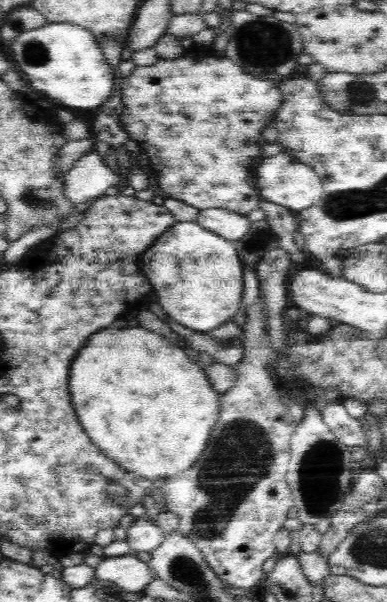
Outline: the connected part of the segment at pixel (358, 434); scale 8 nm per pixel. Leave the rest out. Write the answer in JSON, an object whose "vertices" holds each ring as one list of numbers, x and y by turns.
{"vertices":[[327,403,321,413,331,432,344,445,365,447,367,437,361,419,353,418,343,404]]}

